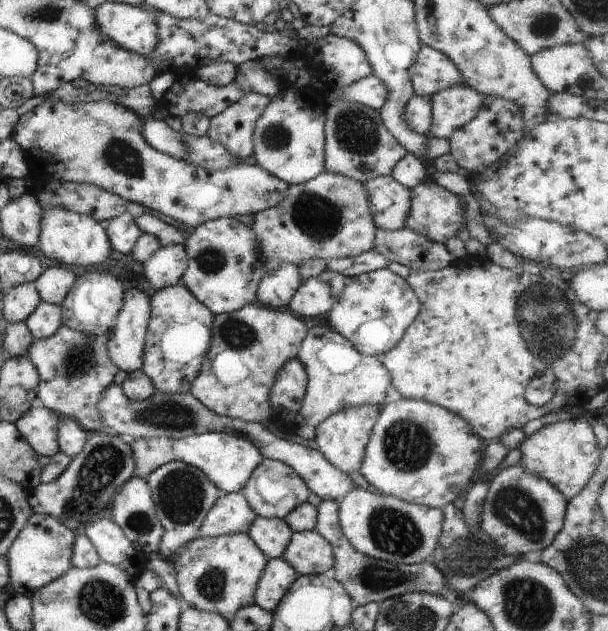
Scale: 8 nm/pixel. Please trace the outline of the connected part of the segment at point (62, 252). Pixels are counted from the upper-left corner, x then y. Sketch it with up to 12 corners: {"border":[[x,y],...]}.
{"border":[[42,210],[36,248],[60,265],[101,264],[112,250],[97,221]]}

